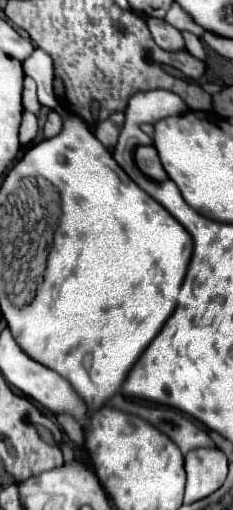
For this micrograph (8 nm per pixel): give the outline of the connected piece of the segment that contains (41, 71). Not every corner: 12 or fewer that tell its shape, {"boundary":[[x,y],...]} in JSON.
{"boundary":[[35,49],[23,63],[37,81],[41,105],[57,109],[55,65],[49,53]]}

